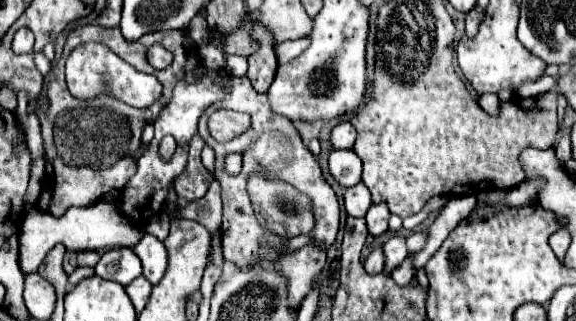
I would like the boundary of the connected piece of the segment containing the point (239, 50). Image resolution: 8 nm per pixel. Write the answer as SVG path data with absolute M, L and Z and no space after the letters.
M245 24L235 34L225 36L225 46L227 46L227 50L231 50L231 54L239 54L239 56L253 54L257 50L257 44L251 38L251 26Z

